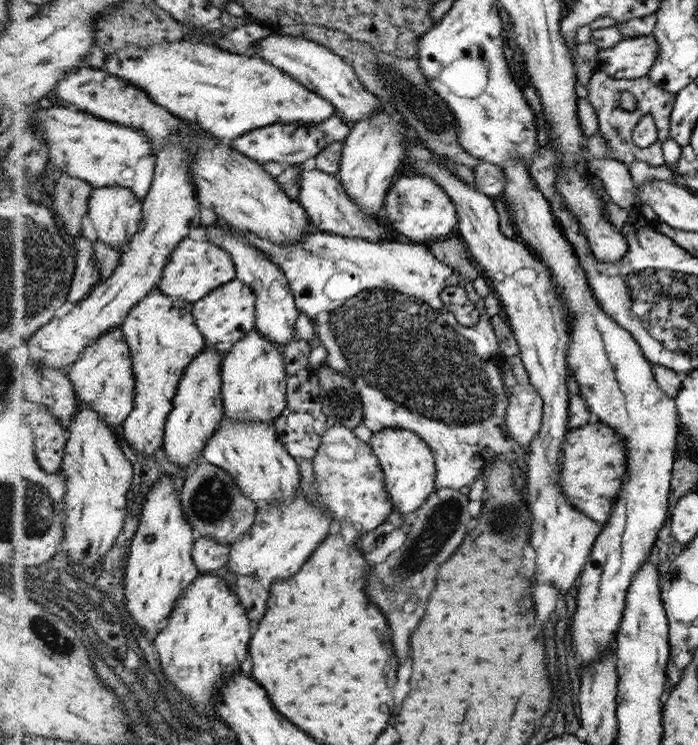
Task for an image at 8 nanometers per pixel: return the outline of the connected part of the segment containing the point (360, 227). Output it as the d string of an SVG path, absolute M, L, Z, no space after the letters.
M312 162L300 166L306 166L306 170L299 173L300 197L297 200L305 207L305 214L308 215L309 224L314 230L342 237L358 237L372 242L396 240L385 222L378 223L377 220L365 216L360 206L349 200L338 178L317 170Z

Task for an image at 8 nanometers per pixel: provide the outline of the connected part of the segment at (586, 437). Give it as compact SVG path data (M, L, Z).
M593 419L588 425L570 429L562 442L562 463L560 463L558 484L564 488L570 506L586 514L594 522L605 523L613 514L614 499L626 482L628 450L626 443L608 424Z

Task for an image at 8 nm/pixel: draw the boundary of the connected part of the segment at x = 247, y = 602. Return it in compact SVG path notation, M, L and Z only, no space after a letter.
M239 576L236 590L256 630L256 624L262 622L262 616L266 612L266 600L268 600L266 586L258 576Z

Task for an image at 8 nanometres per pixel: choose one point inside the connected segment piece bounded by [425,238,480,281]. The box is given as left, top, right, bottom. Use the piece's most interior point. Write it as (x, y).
(452, 251)

